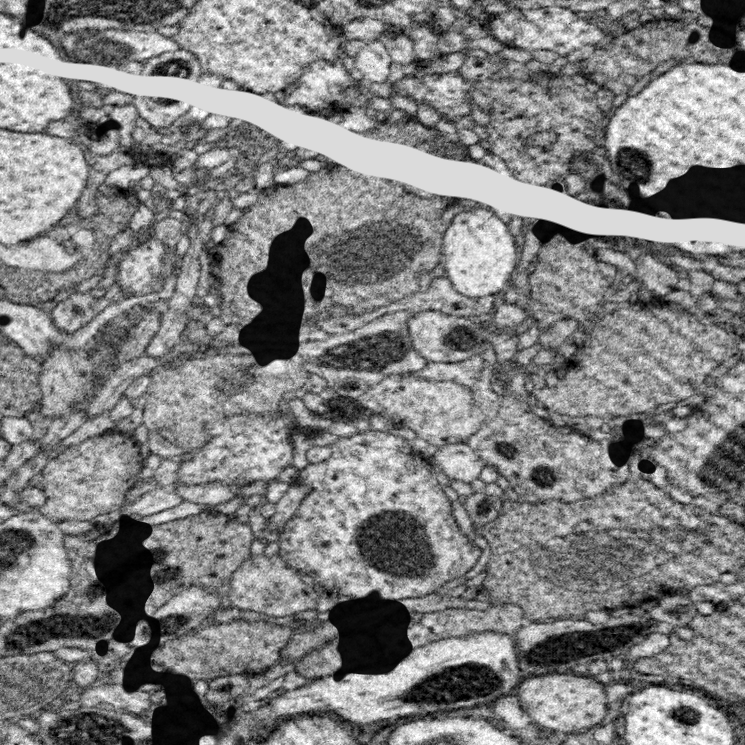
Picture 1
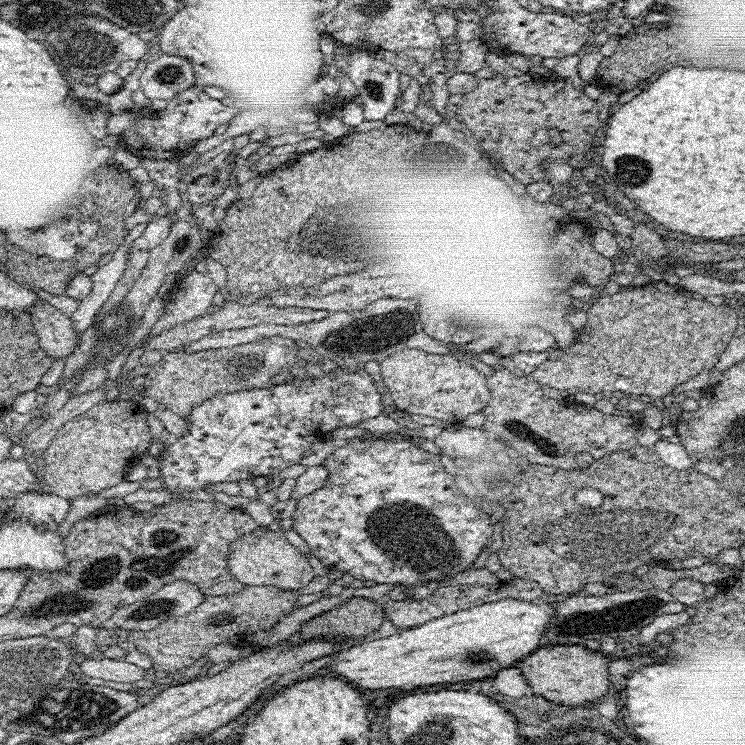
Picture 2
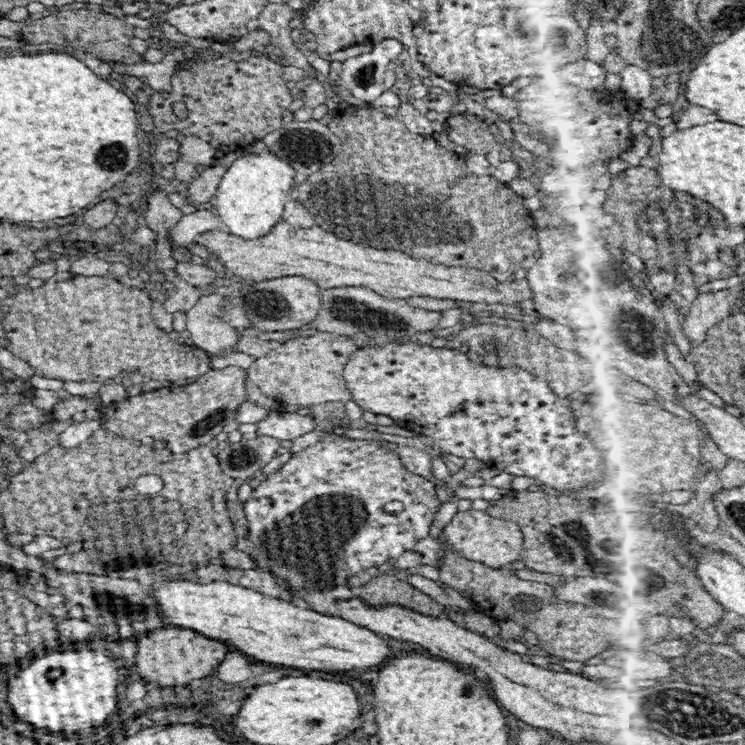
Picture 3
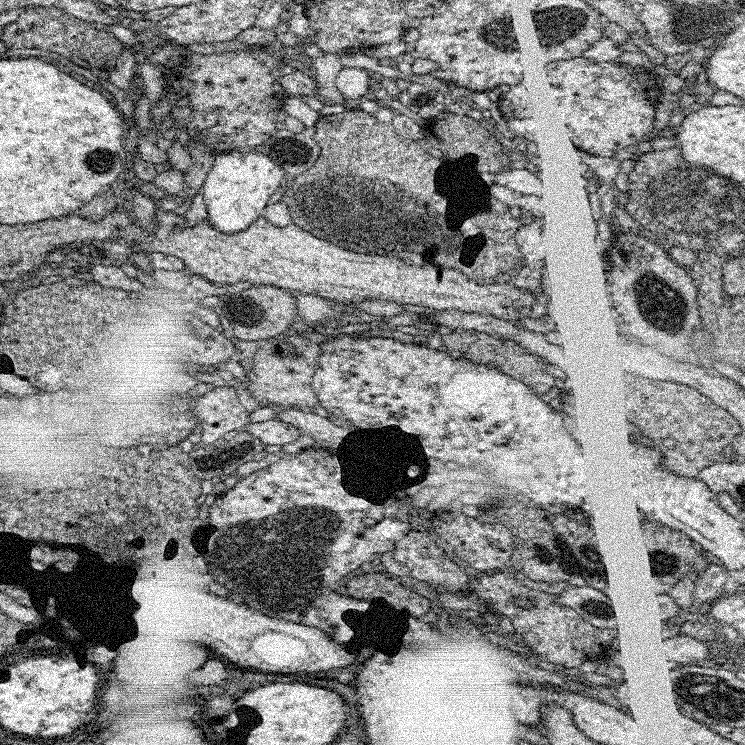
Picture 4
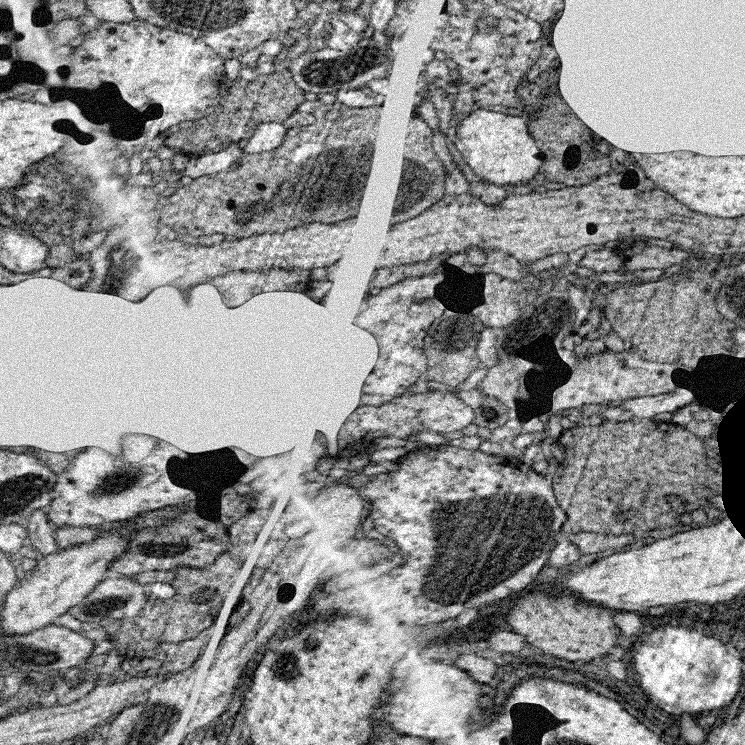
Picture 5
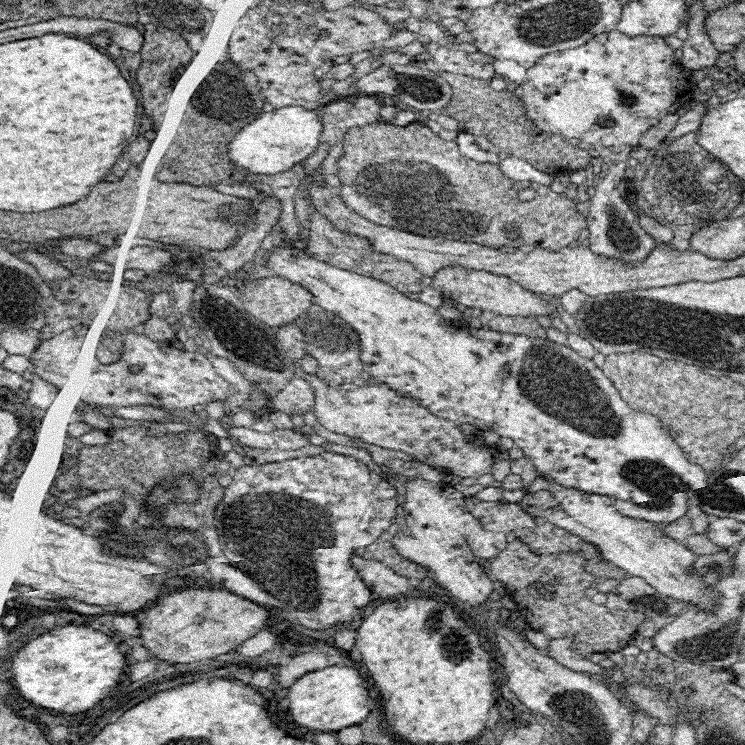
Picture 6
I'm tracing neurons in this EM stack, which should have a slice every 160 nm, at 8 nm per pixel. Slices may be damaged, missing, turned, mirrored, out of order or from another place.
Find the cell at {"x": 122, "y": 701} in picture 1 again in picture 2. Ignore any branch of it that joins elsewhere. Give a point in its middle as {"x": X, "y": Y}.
{"x": 108, "y": 670}

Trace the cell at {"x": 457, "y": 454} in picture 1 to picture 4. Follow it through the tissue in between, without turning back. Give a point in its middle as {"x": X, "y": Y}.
{"x": 275, "y": 433}

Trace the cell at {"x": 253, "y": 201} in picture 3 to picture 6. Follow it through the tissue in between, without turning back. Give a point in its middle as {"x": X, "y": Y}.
{"x": 274, "y": 142}

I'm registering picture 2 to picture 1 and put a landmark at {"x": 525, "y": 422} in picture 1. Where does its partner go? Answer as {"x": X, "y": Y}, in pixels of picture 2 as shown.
{"x": 528, "y": 406}

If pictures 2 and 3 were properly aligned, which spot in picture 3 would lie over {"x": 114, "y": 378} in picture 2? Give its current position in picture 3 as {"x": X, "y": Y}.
{"x": 628, "y": 386}

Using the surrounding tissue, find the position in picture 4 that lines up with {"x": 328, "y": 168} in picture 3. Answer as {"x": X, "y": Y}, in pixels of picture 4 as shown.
{"x": 315, "y": 179}

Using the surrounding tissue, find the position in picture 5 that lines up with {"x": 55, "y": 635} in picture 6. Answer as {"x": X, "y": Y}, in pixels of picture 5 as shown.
{"x": 698, "y": 626}

